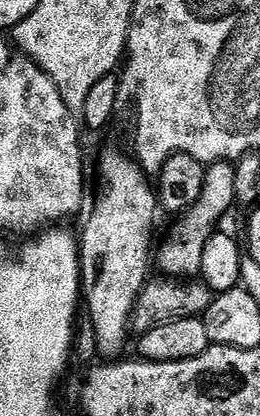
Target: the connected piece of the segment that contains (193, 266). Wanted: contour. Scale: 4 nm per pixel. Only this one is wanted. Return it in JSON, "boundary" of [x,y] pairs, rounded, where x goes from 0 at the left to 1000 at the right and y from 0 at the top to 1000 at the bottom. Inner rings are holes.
{"boundary":[[[823,389],[792,406],[781,433],[781,462],[765,462],[765,476],[750,490],[677,526],[665,555],[635,572],[619,603],[600,603],[596,639],[619,647],[623,661],[665,673],[742,673],[762,666],[781,644],[781,596],[796,596],[796,577],[838,560],[850,531],[865,512],[892,500],[896,486],[915,483],[904,462],[908,397],[896,389]]]}

